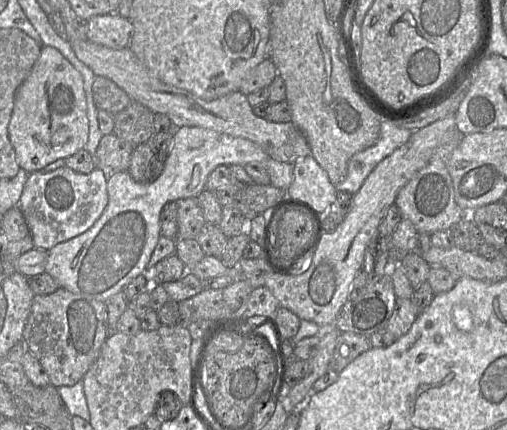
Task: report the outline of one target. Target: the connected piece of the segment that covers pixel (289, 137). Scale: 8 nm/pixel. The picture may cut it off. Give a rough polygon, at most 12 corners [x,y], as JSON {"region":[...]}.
{"region":[[70,41],[131,101],[258,145],[279,162],[311,153],[291,121],[257,117],[238,91],[203,100],[161,81],[129,47]]}

